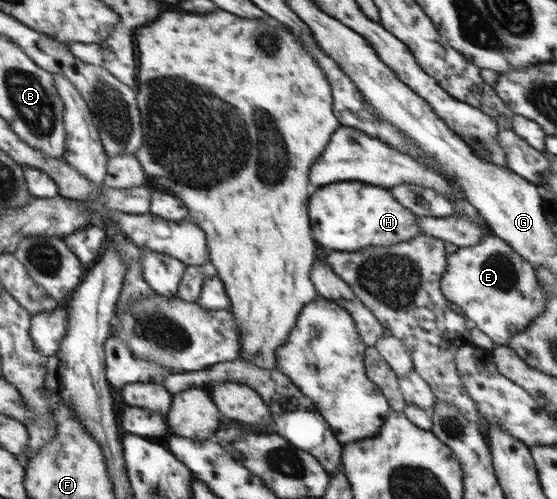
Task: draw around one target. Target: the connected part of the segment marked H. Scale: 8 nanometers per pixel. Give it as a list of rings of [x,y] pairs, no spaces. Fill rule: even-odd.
[[[336,182],[332,186],[324,186],[312,196],[312,224],[316,226],[315,239],[324,244],[326,248],[338,252],[358,252],[372,246],[400,246],[407,243],[410,238],[420,235],[417,225],[418,216],[394,197],[390,190],[382,190],[378,186],[368,186],[364,182]]]

